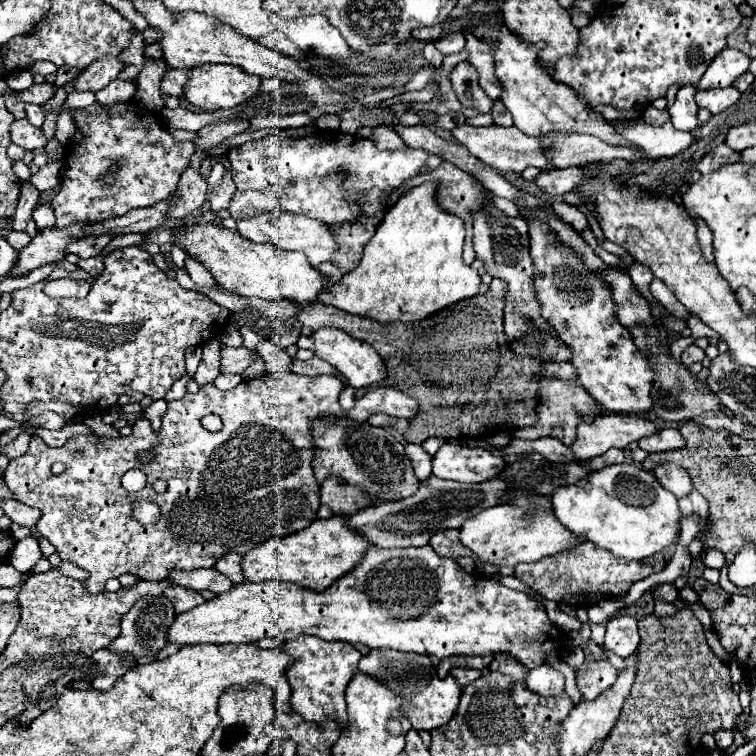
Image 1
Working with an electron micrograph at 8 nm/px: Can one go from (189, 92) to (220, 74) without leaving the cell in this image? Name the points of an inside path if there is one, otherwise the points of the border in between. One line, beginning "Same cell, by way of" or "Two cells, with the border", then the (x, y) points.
Same cell, by way of (205, 91)

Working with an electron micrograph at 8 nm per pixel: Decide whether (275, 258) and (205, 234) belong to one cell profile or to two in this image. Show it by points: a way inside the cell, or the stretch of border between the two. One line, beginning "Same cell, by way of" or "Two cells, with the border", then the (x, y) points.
Same cell, by way of (269, 268), (218, 236)

